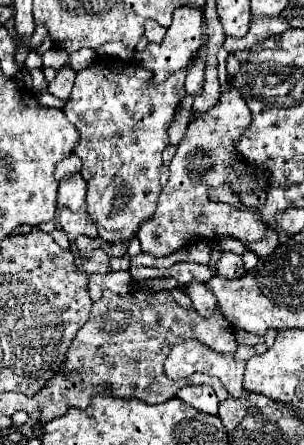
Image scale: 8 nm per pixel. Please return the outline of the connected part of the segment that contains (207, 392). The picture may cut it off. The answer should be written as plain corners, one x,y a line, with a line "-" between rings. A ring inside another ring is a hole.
201,385
201,387
183,387
181,391
177,391
177,397
183,399
189,405
195,405
197,409
201,409
203,413
211,413
217,415
217,405
219,399
215,395
215,391
209,385

